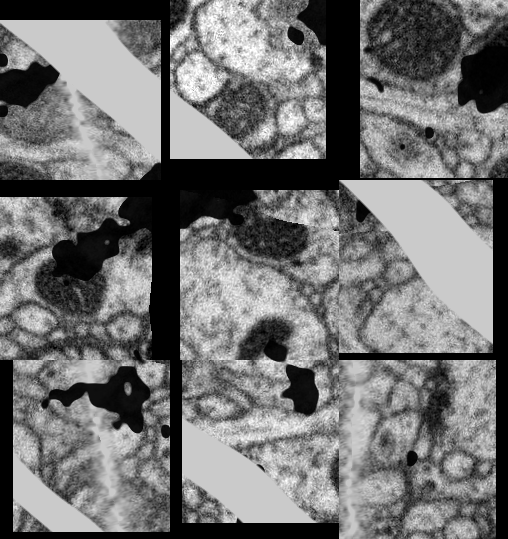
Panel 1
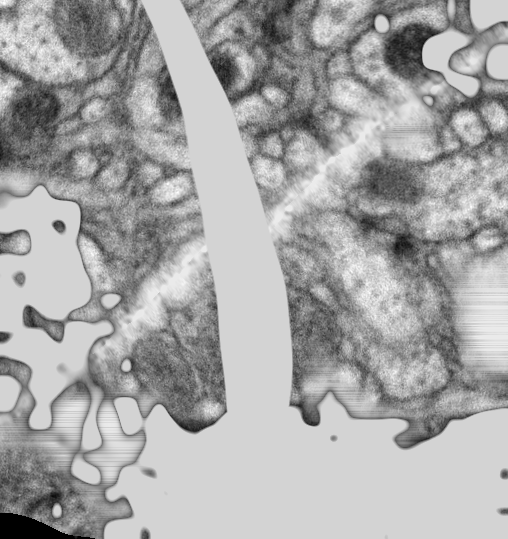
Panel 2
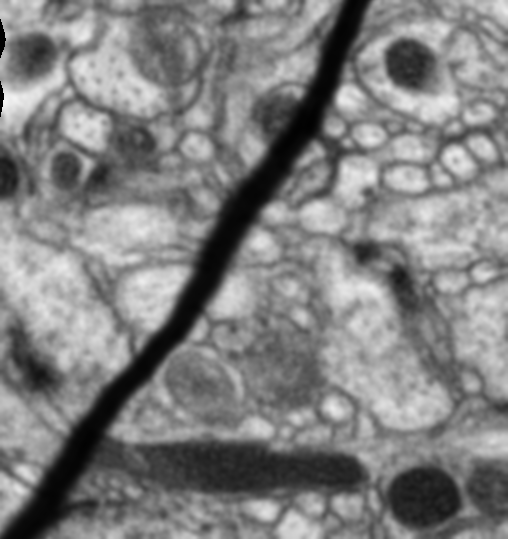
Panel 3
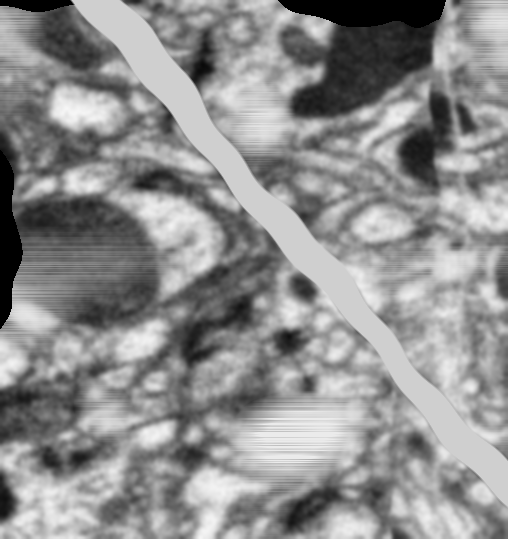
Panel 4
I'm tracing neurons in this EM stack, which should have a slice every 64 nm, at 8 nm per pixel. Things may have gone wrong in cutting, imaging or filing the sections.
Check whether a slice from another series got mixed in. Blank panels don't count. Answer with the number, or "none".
4

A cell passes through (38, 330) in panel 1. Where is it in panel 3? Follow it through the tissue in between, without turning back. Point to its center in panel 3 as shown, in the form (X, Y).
(352, 98)

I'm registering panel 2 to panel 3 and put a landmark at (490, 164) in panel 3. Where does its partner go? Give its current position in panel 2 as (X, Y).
(499, 129)

